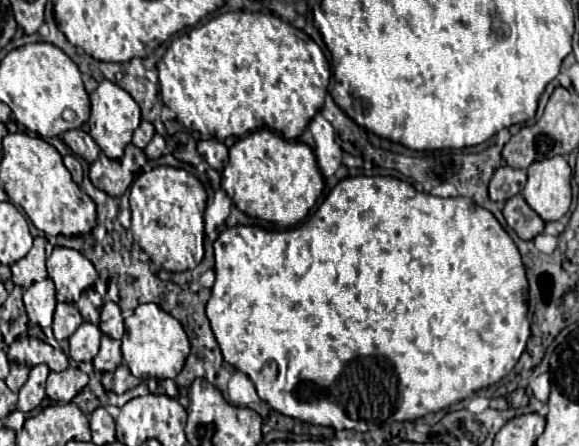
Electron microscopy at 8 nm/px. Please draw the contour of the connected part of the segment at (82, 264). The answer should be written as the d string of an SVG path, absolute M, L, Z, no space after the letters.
M54 247L46 259L46 267L62 303L76 303L80 293L98 277L94 265L80 251L68 247Z

